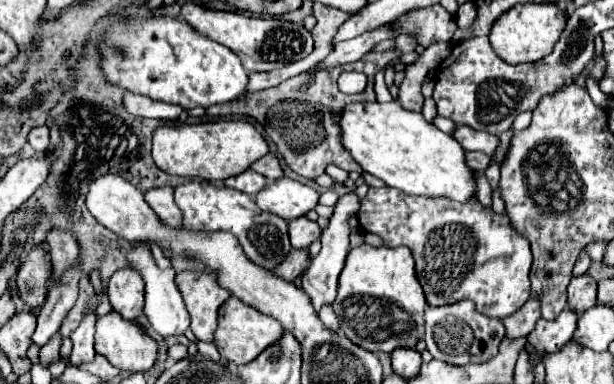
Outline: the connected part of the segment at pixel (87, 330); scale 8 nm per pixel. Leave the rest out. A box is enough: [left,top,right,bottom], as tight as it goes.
[70,312,96,366]

